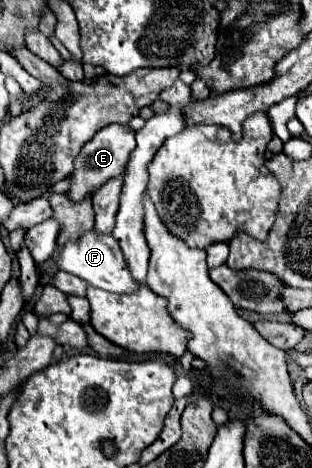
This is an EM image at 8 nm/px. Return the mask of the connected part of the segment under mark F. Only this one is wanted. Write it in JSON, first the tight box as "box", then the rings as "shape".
{"box":[57,233,139,293],"shape":[[[85,233],[85,237],[81,237],[79,241],[73,241],[69,245],[63,247],[63,251],[59,253],[57,259],[57,267],[69,273],[75,273],[77,277],[85,279],[87,283],[91,283],[93,287],[111,291],[111,293],[135,293],[139,283],[131,277],[127,263],[123,259],[123,253],[117,245],[117,241],[113,239],[113,235],[97,235],[97,233]]]}

